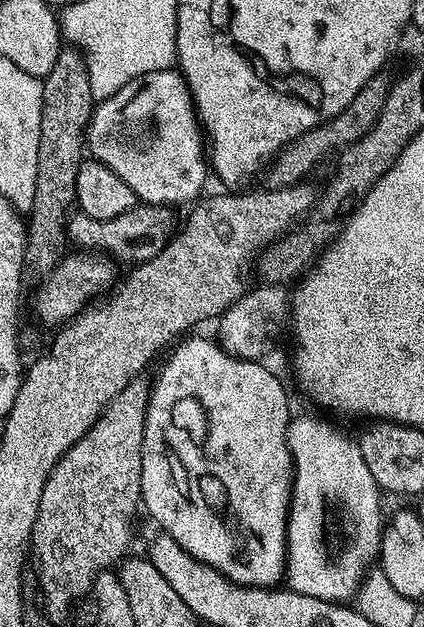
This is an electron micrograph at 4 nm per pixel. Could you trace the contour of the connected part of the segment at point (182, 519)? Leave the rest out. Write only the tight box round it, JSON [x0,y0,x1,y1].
[141,336,294,589]

